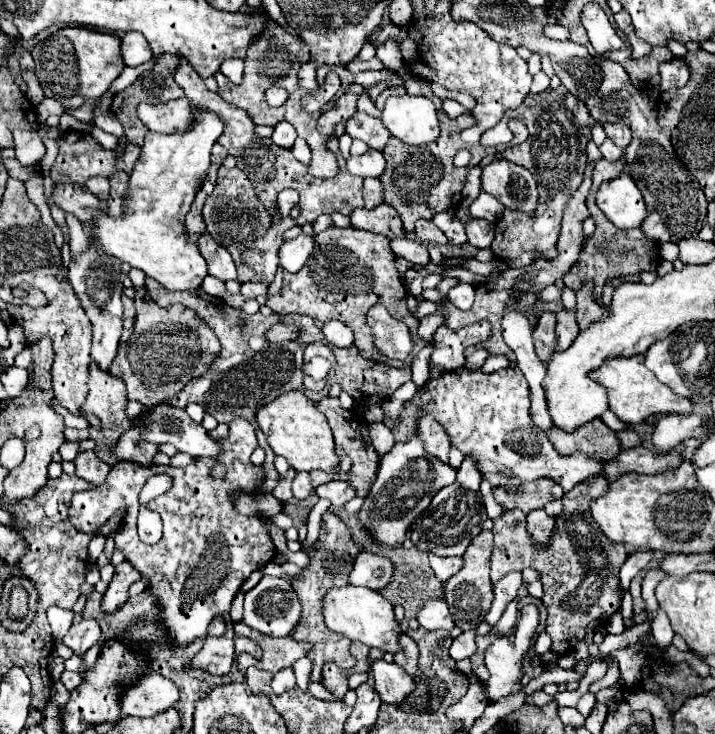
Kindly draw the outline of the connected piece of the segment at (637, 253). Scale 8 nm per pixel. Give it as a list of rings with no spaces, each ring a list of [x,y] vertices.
[[[595,188],[589,194],[587,206],[589,206],[590,216],[595,218],[597,230],[595,234],[585,239],[581,254],[579,254],[579,262],[569,270],[569,274],[563,278],[565,286],[569,286],[571,290],[579,290],[587,280],[593,280],[595,288],[593,288],[593,296],[595,300],[601,304],[601,292],[607,282],[611,278],[619,278],[619,276],[627,276],[627,274],[635,274],[635,272],[643,272],[643,270],[657,270],[659,264],[659,246],[649,240],[641,228],[633,228],[633,230],[621,230],[617,226],[613,226],[605,214],[601,210],[597,210],[597,204],[593,200],[595,196]]]

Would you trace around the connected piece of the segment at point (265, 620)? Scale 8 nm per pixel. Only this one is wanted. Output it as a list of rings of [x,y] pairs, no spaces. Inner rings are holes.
[[[263,576],[261,582],[245,592],[245,614],[243,614],[243,622],[255,630],[259,630],[261,634],[267,636],[289,636],[291,630],[297,626],[301,618],[301,602],[297,598],[297,594],[291,588],[291,582],[283,576]]]

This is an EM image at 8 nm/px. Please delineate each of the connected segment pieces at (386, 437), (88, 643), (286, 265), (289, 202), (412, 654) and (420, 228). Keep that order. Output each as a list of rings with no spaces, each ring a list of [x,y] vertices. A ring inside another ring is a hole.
[[[383,422],[369,424],[369,430],[371,430],[371,442],[373,446],[375,446],[375,450],[377,450],[379,458],[381,458],[381,456],[383,456],[383,454],[387,454],[387,452],[391,450],[391,446],[395,444],[395,440],[393,440],[393,432],[391,432],[389,428],[385,430]],[[379,430],[383,430],[383,432],[379,432]]]
[[[81,620],[79,624],[73,624],[69,632],[63,638],[63,644],[69,646],[75,654],[83,656],[91,646],[99,642],[101,628],[97,628],[95,620]]]
[[[299,234],[293,240],[287,240],[281,248],[279,248],[279,266],[285,272],[299,272],[301,266],[305,264],[305,260],[311,256],[313,252],[313,236],[305,236]]]
[[[287,188],[278,194],[279,211],[284,216],[287,216],[292,208],[299,202],[297,191]]]
[[[401,636],[401,644],[403,644],[403,652],[395,656],[395,664],[399,664],[415,682],[421,682],[421,674],[417,672],[417,660],[419,660],[419,650],[417,644],[409,638],[409,636]]]
[[[419,220],[419,222],[415,224],[415,236],[417,236],[423,244],[435,244],[435,246],[447,244],[445,234],[443,234],[431,220]]]

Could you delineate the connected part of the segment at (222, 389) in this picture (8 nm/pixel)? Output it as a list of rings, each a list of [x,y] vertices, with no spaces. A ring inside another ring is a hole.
[[[145,278],[145,286],[149,296],[161,307],[168,308],[174,304],[181,304],[193,308],[217,334],[221,342],[221,352],[217,362],[213,364],[219,374],[203,374],[199,378],[193,378],[179,394],[165,400],[165,404],[175,408],[185,408],[189,402],[195,402],[203,406],[207,414],[217,418],[217,422],[231,422],[233,418],[245,418],[251,424],[255,424],[255,412],[273,402],[277,396],[283,396],[289,390],[301,390],[303,386],[303,344],[301,338],[297,342],[281,342],[281,344],[269,344],[265,338],[265,332],[269,326],[279,322],[279,316],[263,316],[261,312],[247,316],[245,312],[227,306],[223,300],[213,298],[205,294],[201,288],[191,291],[170,291],[161,284],[157,284],[153,278]]]

